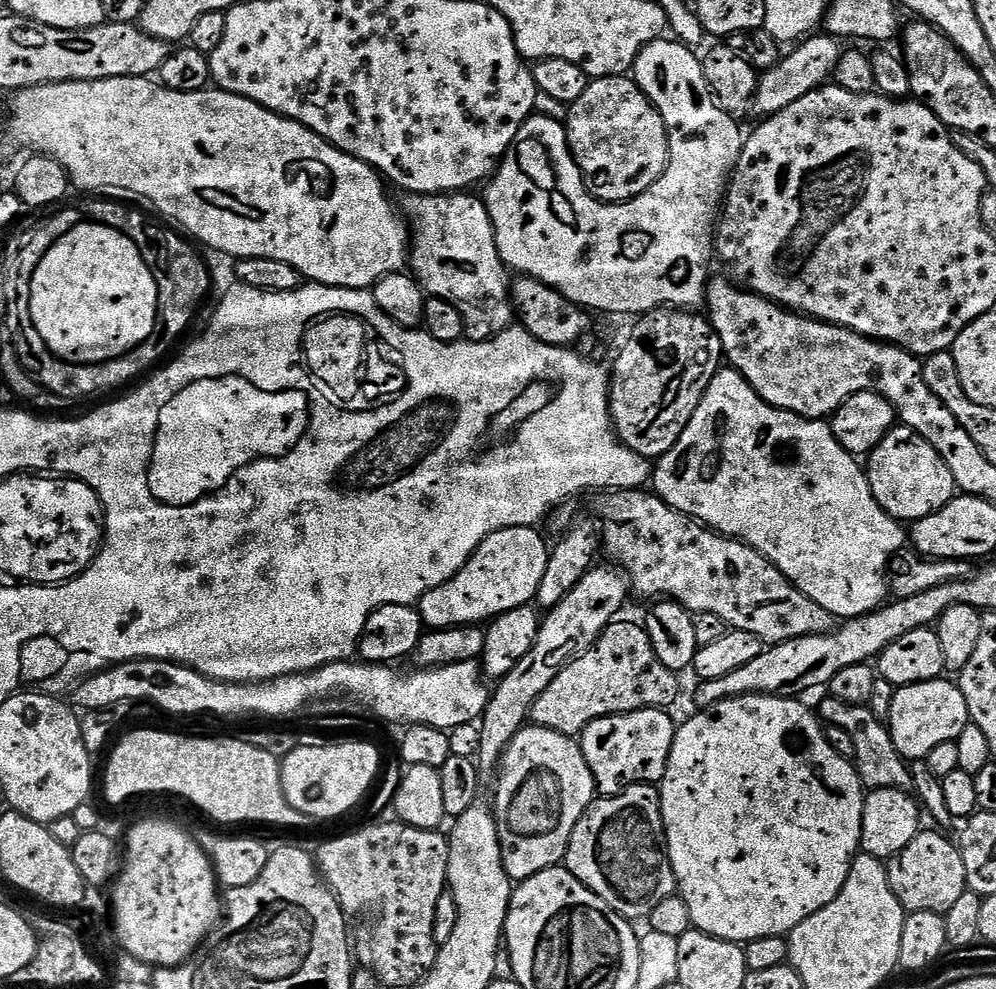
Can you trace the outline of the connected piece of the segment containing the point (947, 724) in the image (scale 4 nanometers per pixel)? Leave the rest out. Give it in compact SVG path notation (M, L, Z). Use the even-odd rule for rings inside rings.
M948 678L907 684L904 688L896 688L886 719L890 734L894 738L894 746L898 746L898 754L902 754L909 762L927 760L930 750L934 750L934 746L938 746L942 742L956 741L969 722L966 698L962 694L962 690L953 681L951 684Z

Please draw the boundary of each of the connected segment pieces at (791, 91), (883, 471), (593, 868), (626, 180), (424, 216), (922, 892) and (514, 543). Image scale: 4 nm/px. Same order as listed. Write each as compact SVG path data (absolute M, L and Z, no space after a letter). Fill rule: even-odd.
M827 34L809 35L801 39L795 45L792 53L777 60L773 68L763 69L759 77L754 95L754 107L761 113L761 117L767 118L775 112L781 112L790 106L790 102L796 102L802 98L802 94L808 94L821 87L835 73L836 63L840 61L842 44L837 37Z
M903 426L893 427L886 438L882 438L880 445L868 453L866 471L870 490L878 506L901 522L926 518L942 510L942 506L949 504L958 495L954 474L950 474L950 466L942 462L942 454L938 454L938 450L934 450L926 438Z
M635 784L624 789L623 792L618 793L616 796L605 796L593 800L592 805L582 814L578 826L574 826L574 834L570 838L562 864L563 867L568 869L570 874L574 874L574 878L578 878L578 882L582 882L582 886L586 886L594 894L598 894L598 898L602 898L619 916L625 916L630 922L637 922L636 920L643 921L654 910L654 906L658 906L658 902L662 902L662 898L670 898L671 896L677 895L676 875L670 866L668 839L664 833L664 819L660 813L659 787L650 784Z
M627 75L622 76L598 76L589 79L586 90L582 90L582 98L578 98L567 109L566 127L568 130L568 145L572 151L572 157L575 158L576 164L580 167L580 173L584 176L584 185L588 187L588 193L595 196L596 199L604 201L605 204L623 204L625 200L633 200L638 194L642 194L666 170L668 165L668 127L664 125L662 114L646 98L646 94L638 85L635 79Z
M462 191L403 197L402 212L410 225L410 272L428 296L450 302L462 314L467 339L492 340L514 324L510 272L498 254L489 205L472 195Z
M921 830L914 838L914 842L910 842L910 846L906 846L906 850L902 850L897 856L887 861L890 890L894 890L898 902L902 902L905 913L938 912L943 914L950 910L950 906L954 906L956 899L962 898L962 894L968 891L966 866L962 866L962 854L959 847L953 841L951 844L944 837L947 835L943 831L935 831Z
M535 527L507 528L487 536L478 546L478 550L474 550L466 566L462 566L462 570L454 574L454 578L447 580L442 587L430 590L420 599L418 611L425 625L429 629L460 628L463 624L480 626L510 610L531 605L538 594L538 586L542 583L542 574L546 574L546 562L550 551L549 541L544 541L536 531Z

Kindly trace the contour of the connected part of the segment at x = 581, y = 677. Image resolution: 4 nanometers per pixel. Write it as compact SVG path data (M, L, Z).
M620 618L609 624L587 652L582 652L572 659L558 674L558 678L554 678L554 682L550 682L550 686L546 686L542 694L538 694L534 706L530 709L530 720L535 727L576 738L586 725L598 718L621 716L643 708L671 709L671 704L680 696L681 677L662 666L662 662L658 662L658 654L654 654L654 646L650 646L650 638L643 623L636 621L635 624L632 620L624 619Z

